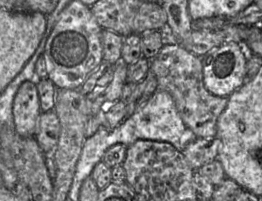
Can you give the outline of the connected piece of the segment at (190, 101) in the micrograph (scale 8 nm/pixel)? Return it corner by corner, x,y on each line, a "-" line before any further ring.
164,43
159,53
150,60
150,69
157,78
157,90
164,90
172,96
182,121
195,133
197,138
215,137
217,131
217,120
227,106
228,97
218,97
212,95
205,88
202,58
189,52
179,43

